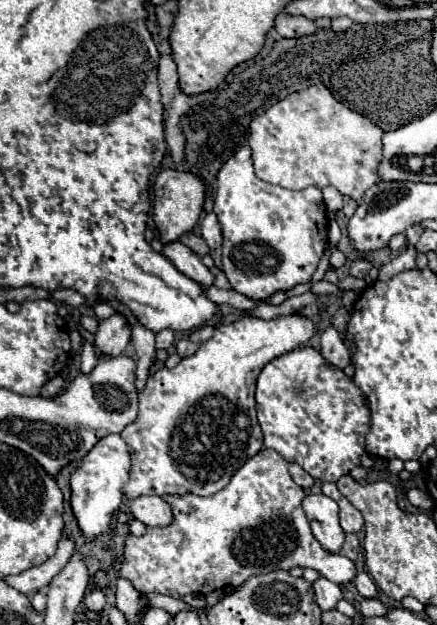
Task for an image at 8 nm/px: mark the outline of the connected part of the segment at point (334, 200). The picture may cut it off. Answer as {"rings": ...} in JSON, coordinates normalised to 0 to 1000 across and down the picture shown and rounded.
{"rings":[[[741,299],[741,325],[751,331],[751,338],[778,338],[783,334],[783,312],[778,306],[769,306],[769,299]]]}

